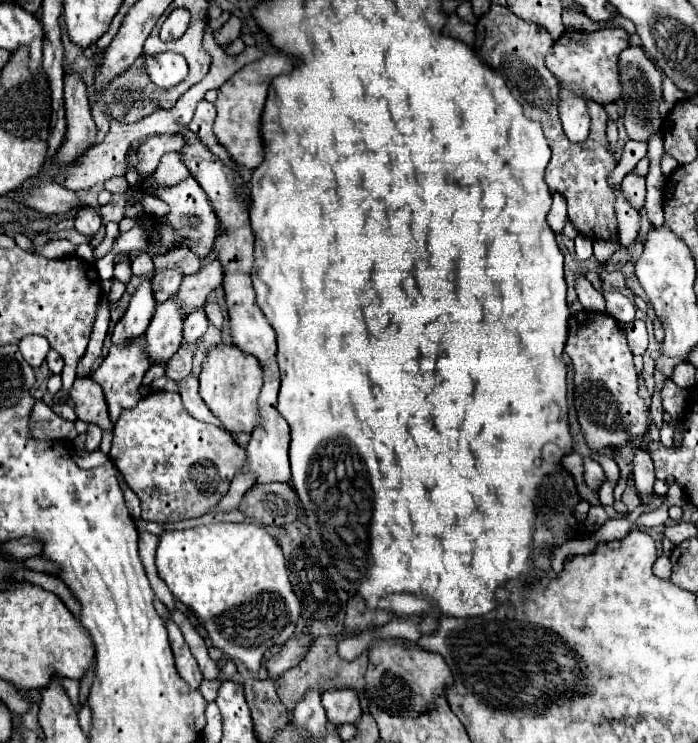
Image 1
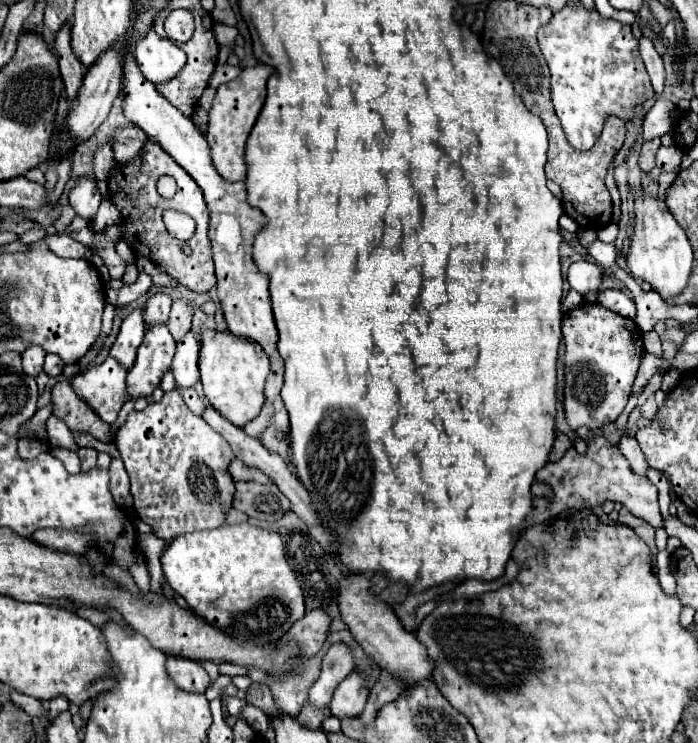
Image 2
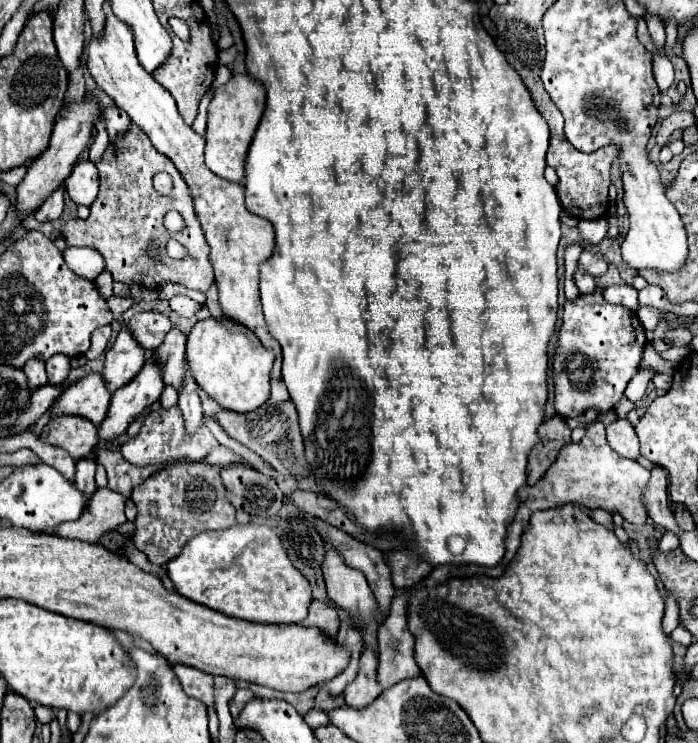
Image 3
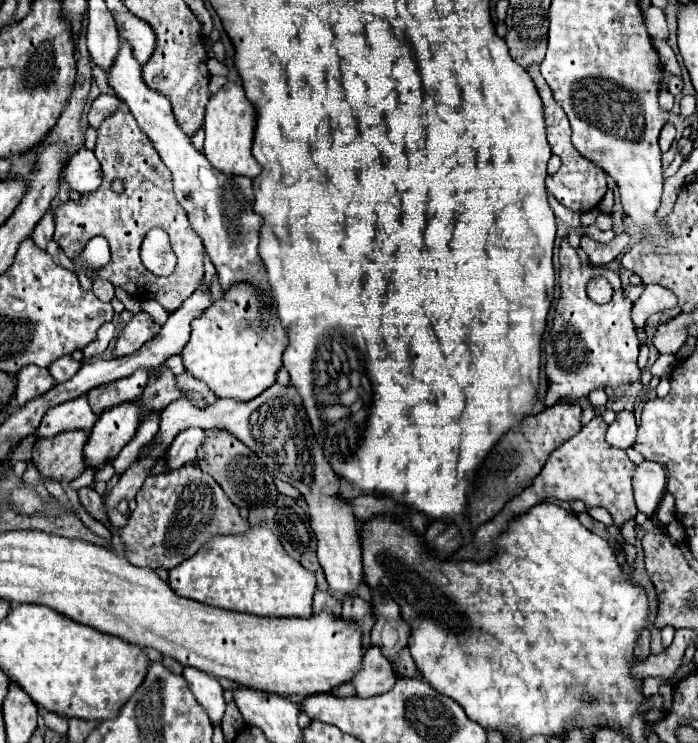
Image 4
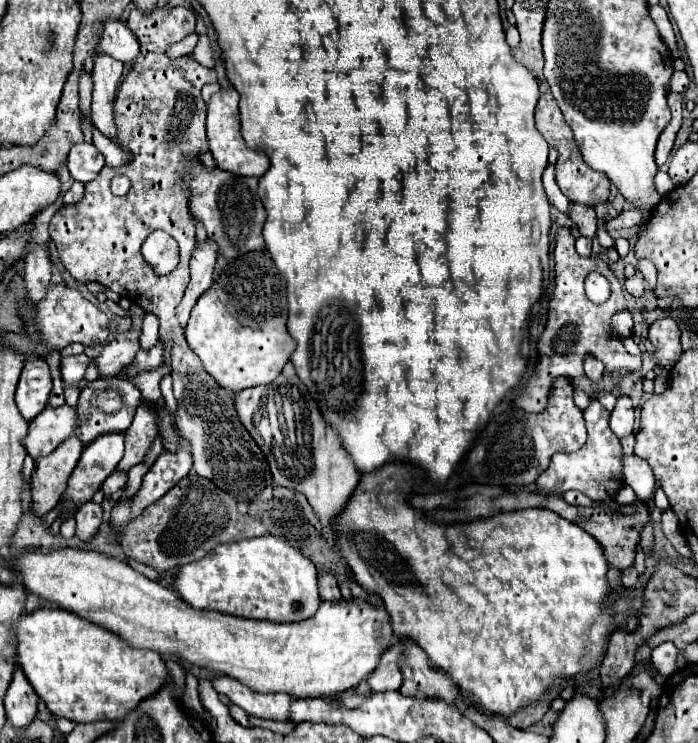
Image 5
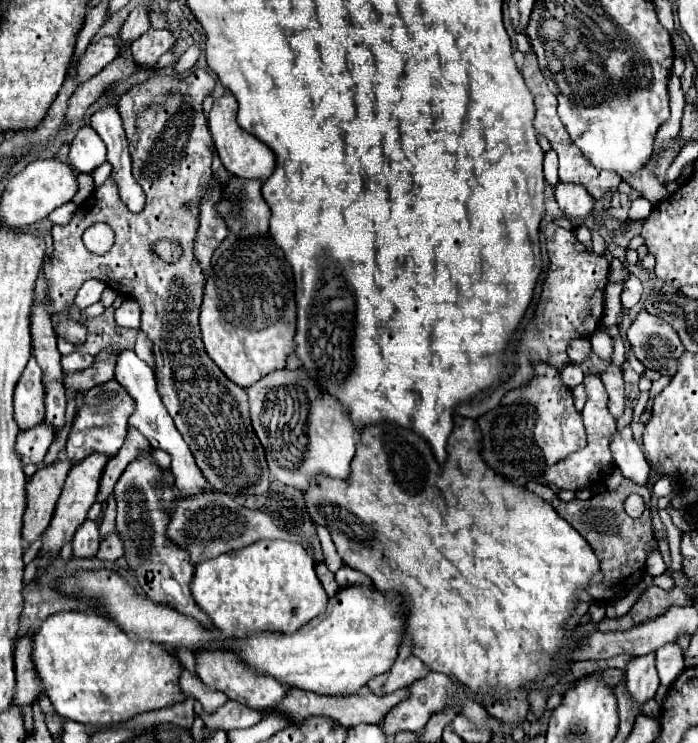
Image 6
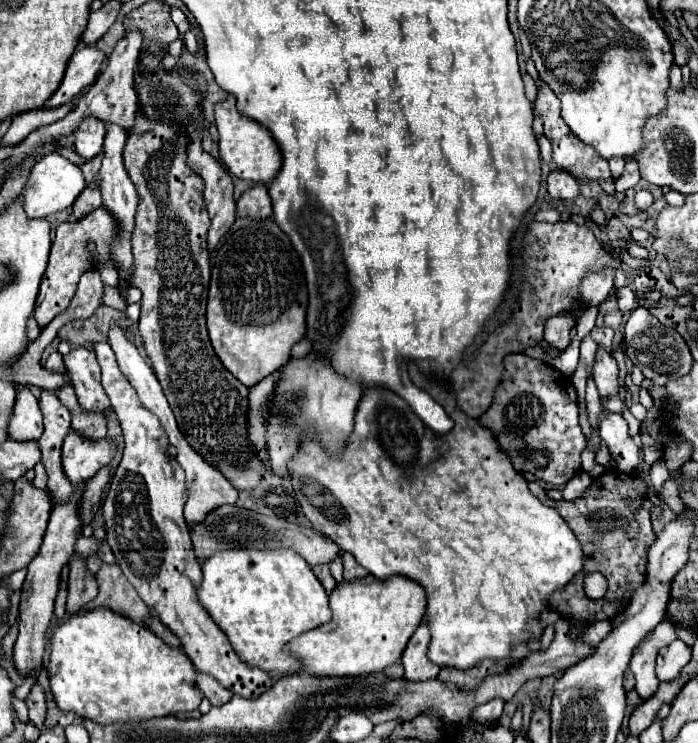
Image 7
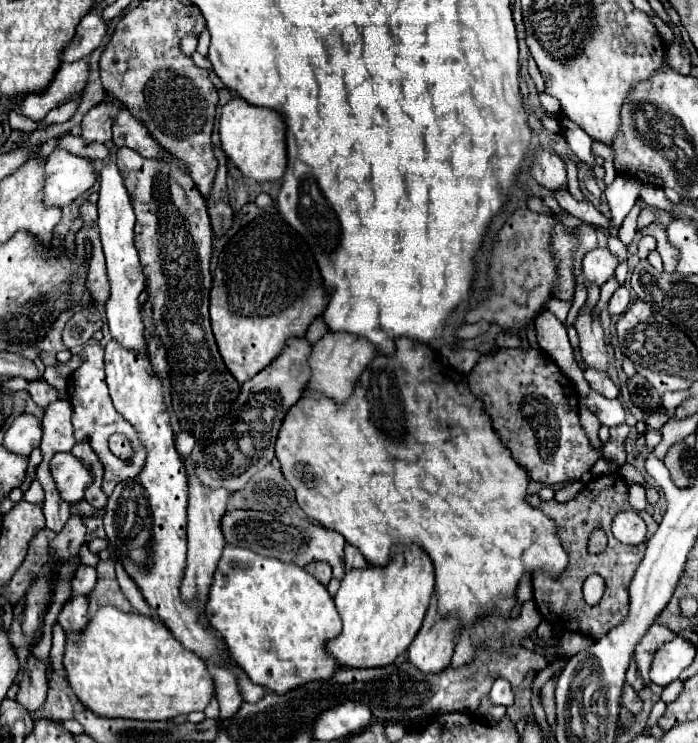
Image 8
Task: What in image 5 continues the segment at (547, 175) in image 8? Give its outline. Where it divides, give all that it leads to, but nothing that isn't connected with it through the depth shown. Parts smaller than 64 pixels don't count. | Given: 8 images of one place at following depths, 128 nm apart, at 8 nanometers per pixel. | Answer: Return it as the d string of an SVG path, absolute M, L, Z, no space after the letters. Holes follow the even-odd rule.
M570 204L570 218L582 236L586 236L590 240L594 238L594 234L596 234L596 212L592 206Z

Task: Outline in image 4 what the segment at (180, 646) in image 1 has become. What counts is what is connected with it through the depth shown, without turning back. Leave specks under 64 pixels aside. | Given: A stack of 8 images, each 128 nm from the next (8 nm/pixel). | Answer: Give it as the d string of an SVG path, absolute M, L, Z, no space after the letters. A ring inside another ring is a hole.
M184 668L182 676L186 678L188 688L192 690L194 698L208 712L212 724L220 724L222 714L224 714L224 708L226 708L226 702L224 702L222 686L220 686L218 678L206 674L206 672L200 672L196 668Z

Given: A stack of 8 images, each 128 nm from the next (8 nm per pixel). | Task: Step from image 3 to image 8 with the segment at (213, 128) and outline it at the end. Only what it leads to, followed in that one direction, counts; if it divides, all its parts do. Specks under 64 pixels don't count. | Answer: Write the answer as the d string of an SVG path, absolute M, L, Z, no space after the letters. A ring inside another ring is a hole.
M234 96L228 104L222 106L222 114L220 114L222 150L246 178L252 178L256 182L266 182L266 180L280 180L284 176L286 170L284 134L286 130L282 118L268 108L250 106L238 96Z

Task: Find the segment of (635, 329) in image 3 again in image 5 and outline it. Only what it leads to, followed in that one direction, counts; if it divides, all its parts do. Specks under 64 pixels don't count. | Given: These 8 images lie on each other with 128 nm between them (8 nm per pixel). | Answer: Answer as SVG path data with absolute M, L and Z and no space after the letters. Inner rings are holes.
M560 228L556 234L556 248L554 248L554 268L556 268L556 288L550 300L548 308L548 322L546 328L538 340L538 352L540 360L538 366L526 384L524 392L516 398L516 404L524 412L542 412L548 404L548 394L552 388L552 382L562 376L568 380L580 380L584 378L584 360L586 356L594 356L604 362L608 372L636 372L642 368L642 358L632 356L620 338L620 334L612 326L612 316L626 310L626 298L624 288L620 280L614 276L610 266L600 258L582 258L574 248L574 236L568 228ZM598 270L602 272L612 286L612 296L604 304L592 304L584 294L584 278L588 272Z

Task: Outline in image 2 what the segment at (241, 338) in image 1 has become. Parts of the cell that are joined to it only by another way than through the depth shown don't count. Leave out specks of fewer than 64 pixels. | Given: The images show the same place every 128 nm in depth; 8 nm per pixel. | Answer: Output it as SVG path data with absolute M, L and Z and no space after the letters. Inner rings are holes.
M126 56L126 60L124 60L124 86L122 86L122 92L126 96L124 116L132 124L140 126L148 136L154 136L158 140L158 144L196 180L196 184L204 192L206 206L208 206L208 212L210 212L210 240L212 240L212 254L214 254L216 278L218 278L218 298L220 298L222 310L224 310L224 318L228 322L228 330L232 334L236 334L236 336L250 338L256 344L260 344L264 348L264 352L268 354L270 364L272 364L272 356L278 354L276 352L278 332L276 332L276 324L274 324L272 308L270 308L268 278L264 274L260 274L258 268L252 262L252 242L254 242L254 236L260 232L260 228L266 224L266 216L258 208L248 204L248 200L246 200L248 192L246 192L246 184L244 182L228 182L228 180L224 180L218 174L218 170L212 164L212 156L210 156L210 148L208 148L206 138L196 130L196 126L194 126L194 122L190 118L186 118L182 112L178 112L168 100L164 100L156 92L156 86L142 76L142 72L138 70L138 66L136 66L132 56Z

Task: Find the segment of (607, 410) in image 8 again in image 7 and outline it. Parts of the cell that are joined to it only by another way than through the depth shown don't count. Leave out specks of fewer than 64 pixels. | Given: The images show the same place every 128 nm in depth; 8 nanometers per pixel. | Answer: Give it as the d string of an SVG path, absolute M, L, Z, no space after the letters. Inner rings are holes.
M610 412L600 422L600 436L606 442L612 458L616 460L616 468L626 474L640 472L642 464L642 450L628 434L628 424L620 414Z

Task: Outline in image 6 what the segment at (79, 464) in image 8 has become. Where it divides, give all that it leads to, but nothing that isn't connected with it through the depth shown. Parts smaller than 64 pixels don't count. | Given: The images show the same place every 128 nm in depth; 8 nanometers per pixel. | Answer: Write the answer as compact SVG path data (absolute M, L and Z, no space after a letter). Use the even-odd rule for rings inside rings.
M116 380L100 384L98 388L90 388L82 394L84 394L84 404L82 404L82 408L78 408L78 414L74 418L74 424L72 424L72 430L68 436L68 444L66 444L66 454L72 460L72 464L78 464L82 458L86 458L92 452L116 456L118 450L122 448L126 432L128 432L128 416L134 412L132 396ZM104 392L110 394L110 398L112 398L106 402L106 408L104 408Z

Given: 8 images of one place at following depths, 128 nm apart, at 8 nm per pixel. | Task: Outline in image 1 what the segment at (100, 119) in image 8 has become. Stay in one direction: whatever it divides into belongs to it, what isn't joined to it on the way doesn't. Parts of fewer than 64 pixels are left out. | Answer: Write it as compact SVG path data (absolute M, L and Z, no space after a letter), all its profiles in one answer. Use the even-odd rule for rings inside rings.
M86 206L84 210L78 210L76 214L76 230L84 236L94 236L102 226L102 218L98 216L96 210Z

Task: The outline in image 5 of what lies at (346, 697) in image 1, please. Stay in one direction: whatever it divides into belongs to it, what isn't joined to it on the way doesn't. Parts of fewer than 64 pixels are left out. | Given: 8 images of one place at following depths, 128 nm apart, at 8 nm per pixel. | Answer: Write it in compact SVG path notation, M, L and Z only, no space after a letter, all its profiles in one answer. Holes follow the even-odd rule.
M394 646L382 654L378 668L368 676L368 686L372 692L386 692L386 690L398 690L402 684L402 674L400 674L400 652L402 648Z

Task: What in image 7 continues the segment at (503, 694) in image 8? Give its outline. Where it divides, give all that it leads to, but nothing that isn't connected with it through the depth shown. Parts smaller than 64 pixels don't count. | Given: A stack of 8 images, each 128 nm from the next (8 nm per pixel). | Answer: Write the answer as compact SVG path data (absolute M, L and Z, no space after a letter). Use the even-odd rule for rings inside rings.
M494 698L478 708L474 708L474 712L470 714L470 720L476 724L494 724L504 708L504 700L502 698Z

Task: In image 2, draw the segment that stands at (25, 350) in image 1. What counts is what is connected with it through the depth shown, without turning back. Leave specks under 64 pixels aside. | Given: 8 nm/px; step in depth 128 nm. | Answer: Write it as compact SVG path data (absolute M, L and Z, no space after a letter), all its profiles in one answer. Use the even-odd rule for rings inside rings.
M30 346L30 348L26 348L26 352L22 354L22 366L24 366L26 374L36 376L36 374L42 370L44 356L46 356L46 354L44 354L42 348L38 348L38 346Z

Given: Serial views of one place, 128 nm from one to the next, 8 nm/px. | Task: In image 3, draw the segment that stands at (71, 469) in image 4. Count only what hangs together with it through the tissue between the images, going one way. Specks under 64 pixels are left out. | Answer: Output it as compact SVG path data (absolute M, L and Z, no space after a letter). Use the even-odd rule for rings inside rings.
M56 416L42 430L42 440L62 446L74 460L84 458L98 444L98 426L82 416Z

